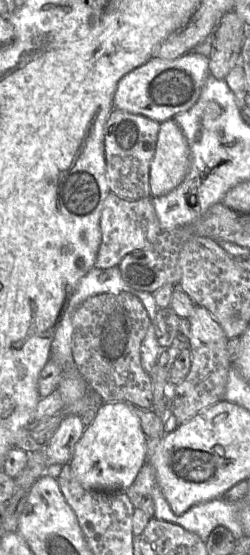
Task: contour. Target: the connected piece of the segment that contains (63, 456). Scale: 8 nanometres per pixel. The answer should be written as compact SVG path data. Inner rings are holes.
M66 416L45 447L48 465L69 463L84 430L80 416Z

